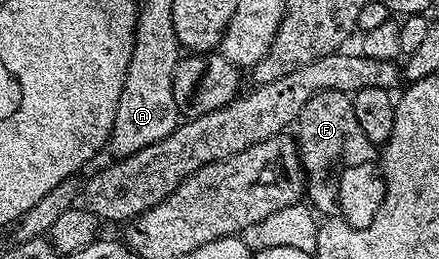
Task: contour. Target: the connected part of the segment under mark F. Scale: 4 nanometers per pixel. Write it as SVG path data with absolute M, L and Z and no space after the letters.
M350 93L315 94L315 98L303 106L296 132L297 140L301 143L301 164L305 167L303 180L307 185L308 203L322 217L340 218L347 220L353 228L366 228L371 212L360 208L357 203L361 195L369 196L373 192L373 168L369 163L372 160L374 163L375 145L367 138L367 134L363 134L359 118L355 118L355 106Z

